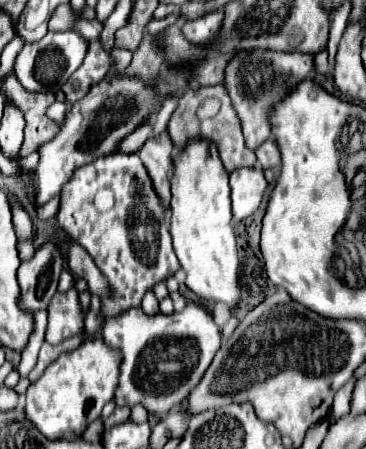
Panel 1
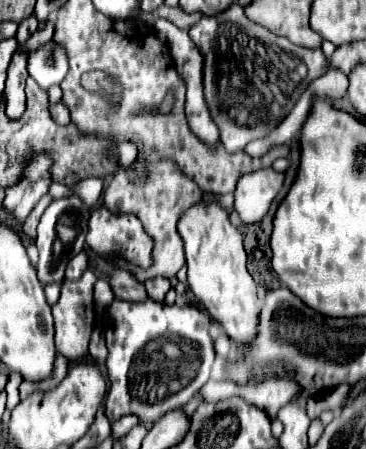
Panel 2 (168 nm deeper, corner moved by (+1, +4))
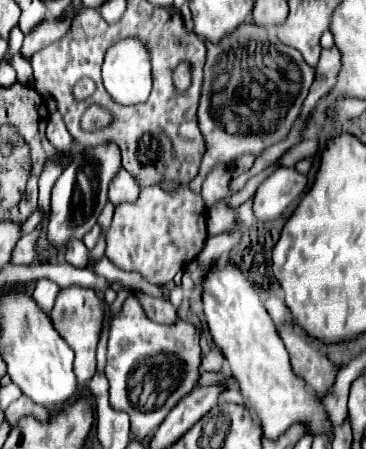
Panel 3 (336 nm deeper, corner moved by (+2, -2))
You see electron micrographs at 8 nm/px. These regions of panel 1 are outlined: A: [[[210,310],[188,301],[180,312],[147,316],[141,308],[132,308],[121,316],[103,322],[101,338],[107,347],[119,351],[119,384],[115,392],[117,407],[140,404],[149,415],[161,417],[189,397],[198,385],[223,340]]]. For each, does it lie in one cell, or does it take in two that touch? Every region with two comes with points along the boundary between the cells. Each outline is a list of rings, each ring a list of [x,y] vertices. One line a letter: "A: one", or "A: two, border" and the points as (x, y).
A: one

